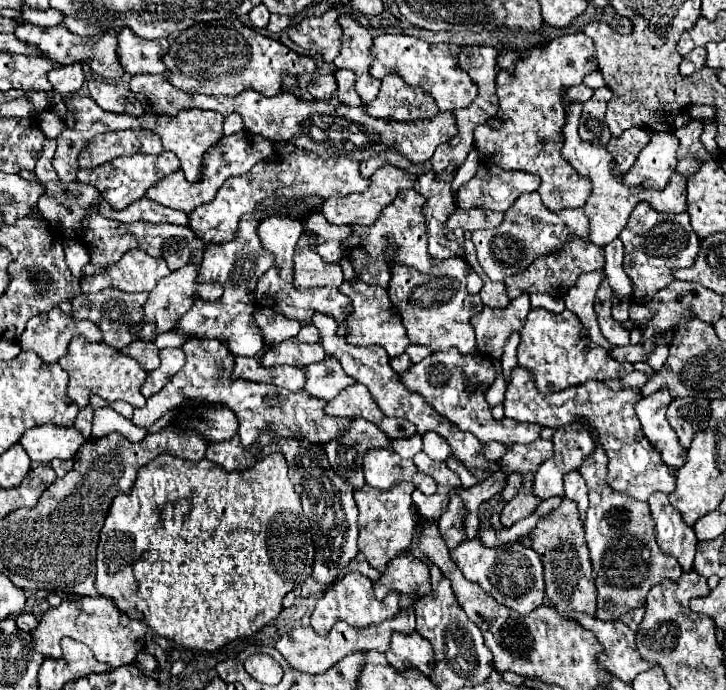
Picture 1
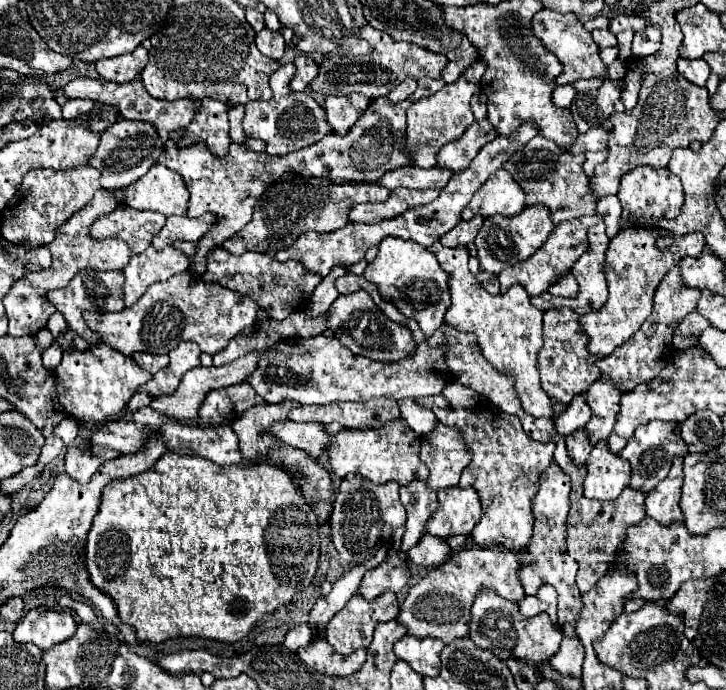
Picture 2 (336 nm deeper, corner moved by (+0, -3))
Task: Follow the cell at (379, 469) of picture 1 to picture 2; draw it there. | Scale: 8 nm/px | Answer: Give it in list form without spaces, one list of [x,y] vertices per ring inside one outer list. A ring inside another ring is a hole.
[[[398,418],[380,430],[340,430],[330,444],[330,466],[344,478],[346,474],[358,474],[374,484],[386,484],[396,480],[398,484],[410,484],[412,480],[428,480],[428,468],[420,460],[420,436],[416,436],[408,424]]]

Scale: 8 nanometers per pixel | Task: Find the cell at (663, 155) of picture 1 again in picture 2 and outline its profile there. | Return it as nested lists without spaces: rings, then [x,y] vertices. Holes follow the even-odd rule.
[[[636,166],[622,176],[618,200],[624,208],[620,226],[652,226],[654,220],[674,218],[682,206],[682,184],[680,178],[674,176],[668,168],[652,168],[652,166]],[[634,216],[634,224],[628,224],[628,218]]]

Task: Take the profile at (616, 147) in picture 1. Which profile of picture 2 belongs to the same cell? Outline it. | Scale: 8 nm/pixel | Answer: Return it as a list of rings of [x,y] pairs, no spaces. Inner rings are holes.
[[[594,214],[594,216],[584,216],[584,218],[574,218],[574,220],[566,220],[562,224],[558,224],[548,240],[536,250],[536,254],[532,254],[528,260],[524,262],[518,262],[516,266],[512,268],[506,268],[498,274],[498,280],[500,280],[500,288],[502,292],[506,292],[512,284],[522,284],[528,292],[528,296],[540,296],[544,292],[548,292],[548,288],[552,284],[556,284],[560,280],[560,274],[564,272],[570,272],[572,264],[586,252],[588,248],[588,238],[586,238],[586,230],[588,226],[592,224],[598,224],[600,220],[604,220],[602,214]]]

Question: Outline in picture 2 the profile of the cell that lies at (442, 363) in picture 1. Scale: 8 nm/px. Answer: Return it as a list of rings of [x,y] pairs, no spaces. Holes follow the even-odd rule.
[[[582,394],[576,396],[568,408],[554,418],[554,428],[558,434],[562,436],[570,436],[574,430],[584,428],[584,424],[590,420],[590,408],[586,406],[586,402],[582,400]]]

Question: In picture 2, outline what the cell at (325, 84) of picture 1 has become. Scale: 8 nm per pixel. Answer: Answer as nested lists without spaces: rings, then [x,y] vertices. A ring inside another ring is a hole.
[[[296,56],[294,64],[296,64],[296,76],[290,82],[290,88],[294,92],[302,92],[318,76],[318,64],[310,56]]]

